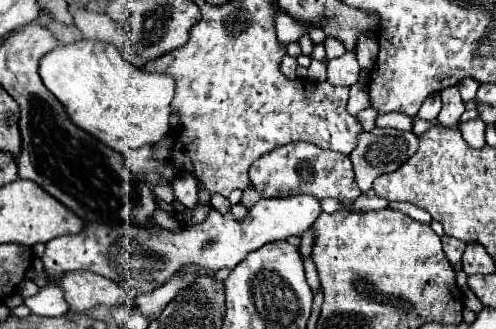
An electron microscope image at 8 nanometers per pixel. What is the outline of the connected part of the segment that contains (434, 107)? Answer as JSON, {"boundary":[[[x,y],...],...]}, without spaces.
{"boundary":[[[433,93],[423,101],[417,117],[429,121],[429,119],[435,119],[439,115],[439,111],[441,111],[441,97],[439,97],[439,93]]]}

